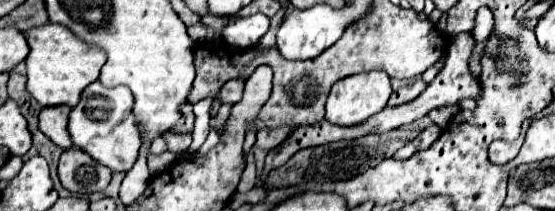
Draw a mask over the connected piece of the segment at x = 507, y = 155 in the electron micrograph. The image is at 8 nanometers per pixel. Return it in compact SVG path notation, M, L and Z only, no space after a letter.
M526 119L523 121L521 134L514 142L495 140L495 142L489 146L489 160L491 160L491 162L499 162L499 164L511 162L511 160L513 160L520 151L531 120L532 119Z

